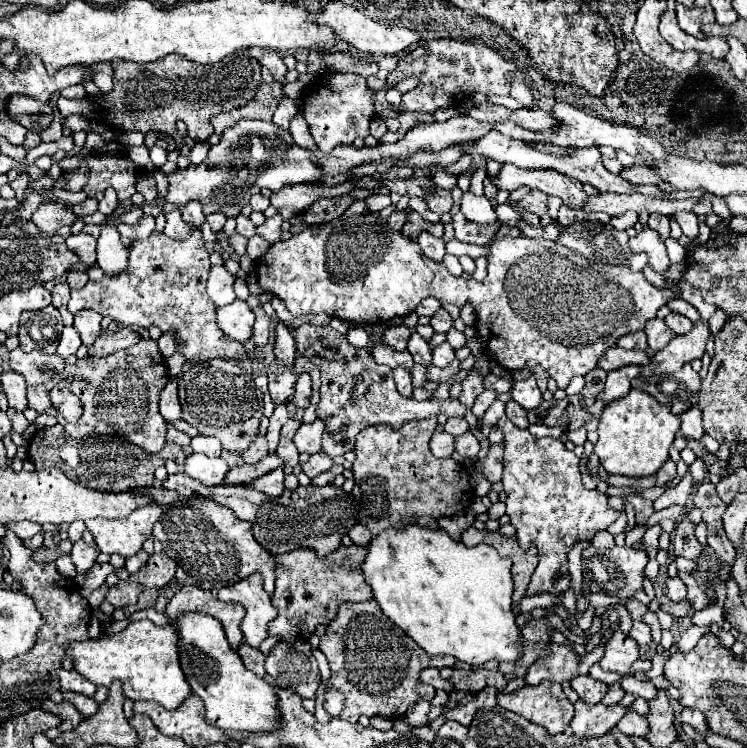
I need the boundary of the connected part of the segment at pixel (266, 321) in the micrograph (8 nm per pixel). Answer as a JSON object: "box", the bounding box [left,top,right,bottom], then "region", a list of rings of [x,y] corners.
{"box":[252,306,270,346],"region":[[[260,306],[254,308],[254,314],[256,314],[256,324],[254,324],[252,340],[256,346],[266,346],[268,336],[270,336],[270,318],[266,316],[266,312]]]}

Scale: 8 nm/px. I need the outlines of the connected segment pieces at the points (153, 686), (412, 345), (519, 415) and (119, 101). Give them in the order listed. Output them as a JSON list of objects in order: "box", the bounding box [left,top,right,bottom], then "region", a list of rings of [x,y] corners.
[{"box":[64,620,192,710],"region":[[[138,620],[130,622],[126,630],[118,634],[102,636],[98,640],[90,638],[84,642],[68,642],[64,648],[70,654],[74,668],[96,686],[108,686],[114,680],[120,680],[126,698],[154,700],[164,708],[174,710],[184,702],[188,694],[192,694],[180,670],[176,640],[178,638],[174,626],[156,626],[150,620]]]},{"box":[408,332,432,366],"region":[[[412,332],[410,340],[408,340],[408,352],[412,354],[414,362],[418,362],[418,364],[424,364],[424,366],[432,364],[430,362],[432,360],[432,350],[430,350],[428,342],[418,332]]]},{"box":[506,400,530,430],"region":[[[510,400],[510,402],[506,404],[506,416],[508,416],[520,430],[526,430],[526,428],[530,426],[530,422],[528,422],[528,418],[526,418],[526,410],[522,410],[520,404],[516,404],[514,400]]]},{"box":[100,52,262,149],"region":[[[236,52],[222,58],[216,64],[196,64],[180,54],[168,54],[148,64],[138,62],[116,62],[114,64],[114,88],[110,94],[104,94],[100,104],[100,120],[118,130],[160,130],[175,136],[175,149],[184,145],[174,124],[176,120],[186,122],[188,134],[192,140],[202,142],[212,136],[210,118],[220,112],[246,106],[262,84],[260,62],[246,52]]]}]

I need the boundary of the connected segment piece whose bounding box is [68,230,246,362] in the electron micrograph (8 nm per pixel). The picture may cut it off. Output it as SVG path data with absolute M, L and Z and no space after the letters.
M156 230L150 238L130 244L128 268L124 272L104 276L102 280L88 280L84 288L72 290L68 310L76 314L82 308L92 308L102 316L112 316L124 326L138 324L148 328L150 324L156 324L162 332L172 330L178 352L182 352L188 362L246 358L242 344L232 340L216 324L216 306L206 294L206 278L210 270L208 256L200 230L194 230L186 240L170 240Z

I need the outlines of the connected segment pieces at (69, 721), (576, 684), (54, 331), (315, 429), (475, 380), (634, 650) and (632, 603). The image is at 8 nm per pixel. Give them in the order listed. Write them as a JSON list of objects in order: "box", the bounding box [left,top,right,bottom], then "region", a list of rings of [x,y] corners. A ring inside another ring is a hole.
[{"box":[42,700,84,732],"region":[[[46,700],[46,702],[42,704],[42,708],[48,710],[48,712],[52,712],[52,714],[58,714],[58,716],[62,718],[62,724],[58,726],[62,732],[76,728],[76,726],[82,722],[82,718],[84,718],[84,716],[78,712],[78,708],[76,708],[72,702],[68,702],[68,700],[64,700],[64,702],[60,702],[60,704],[56,704],[56,702],[52,702],[52,700]]]},{"box":[572,676,608,704],"region":[[[576,676],[572,682],[572,688],[576,690],[576,694],[588,702],[588,704],[598,704],[608,688],[606,682],[600,682],[600,680],[594,680],[590,676]]]},{"box":[20,306,64,354],"region":[[[54,306],[36,312],[24,312],[20,320],[20,348],[24,352],[42,350],[46,354],[54,354],[58,348],[58,338],[64,324],[60,312]]]},{"box":[294,418,324,454],"region":[[[316,418],[310,424],[302,424],[294,436],[294,444],[298,448],[298,452],[306,452],[306,454],[316,454],[322,450],[322,432],[324,432],[324,422],[320,418]]]},{"box":[460,372,484,404],"region":[[[468,372],[468,376],[462,380],[462,396],[460,396],[460,400],[464,402],[464,404],[474,404],[474,400],[478,398],[478,394],[482,394],[482,390],[484,390],[484,374],[478,374],[478,372]]]},{"box":[600,630,638,676],"region":[[[616,630],[612,634],[612,638],[606,642],[606,654],[600,660],[602,670],[610,670],[610,672],[618,672],[622,676],[630,674],[632,664],[638,660],[638,644],[636,640],[632,640],[630,636],[626,636],[624,632]]]},{"box":[626,598,648,620],"region":[[[634,598],[626,602],[626,608],[628,608],[628,612],[630,612],[632,620],[642,620],[642,616],[648,612],[648,606],[640,604],[640,602],[638,602],[638,600],[634,600]]]}]

